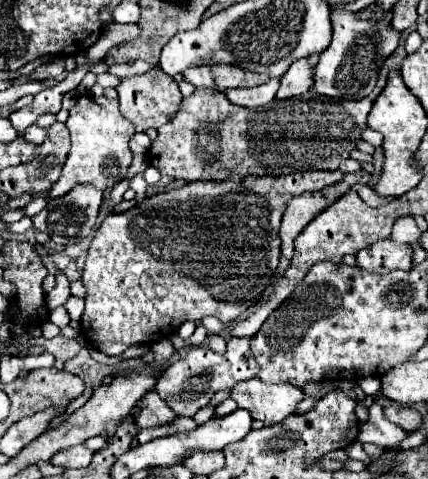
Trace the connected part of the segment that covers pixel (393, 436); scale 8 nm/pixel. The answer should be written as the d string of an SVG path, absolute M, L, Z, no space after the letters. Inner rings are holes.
M374 402L368 408L368 412L370 412L370 420L360 426L360 434L358 434L358 440L362 444L372 442L372 444L382 446L382 448L392 448L406 438L408 432L404 432L400 426L392 424L384 416L384 406L380 402Z

